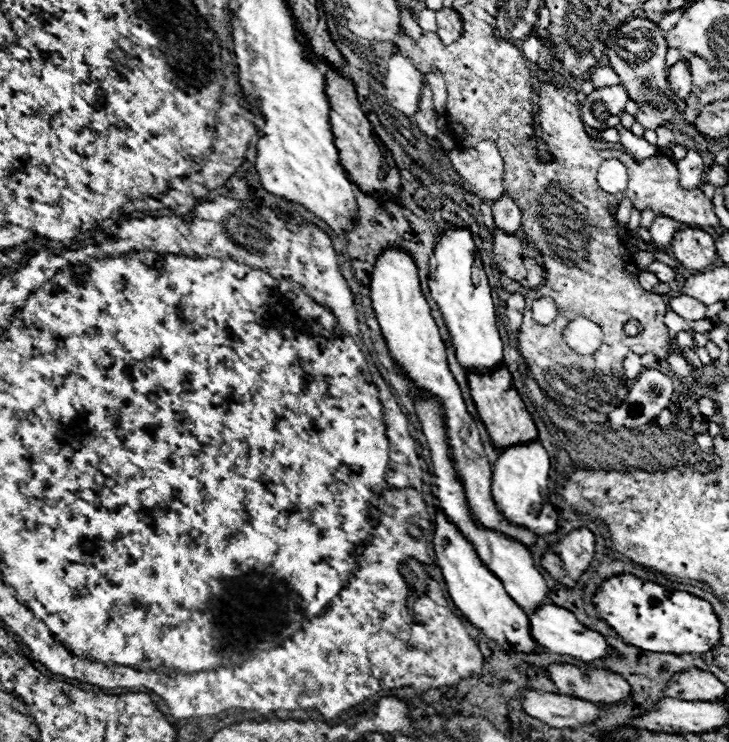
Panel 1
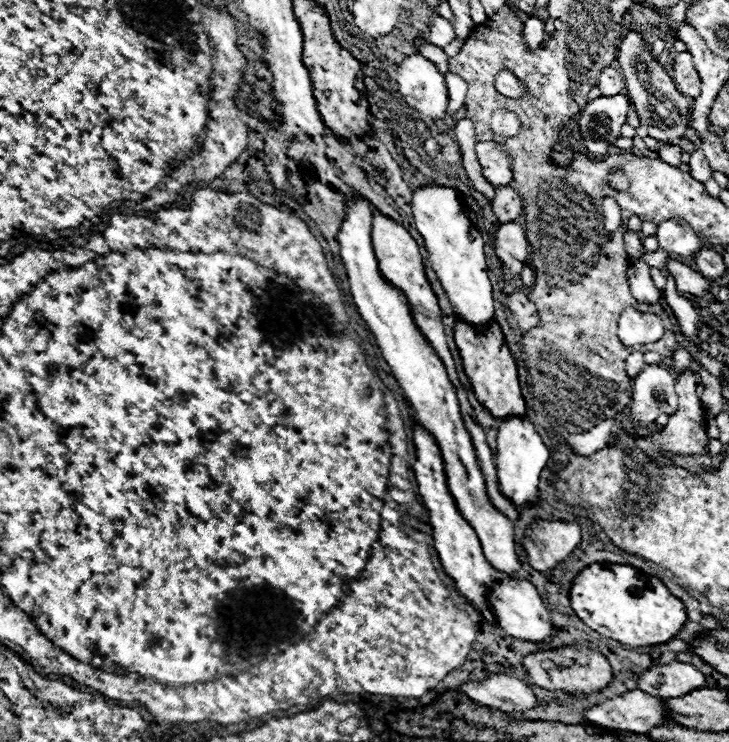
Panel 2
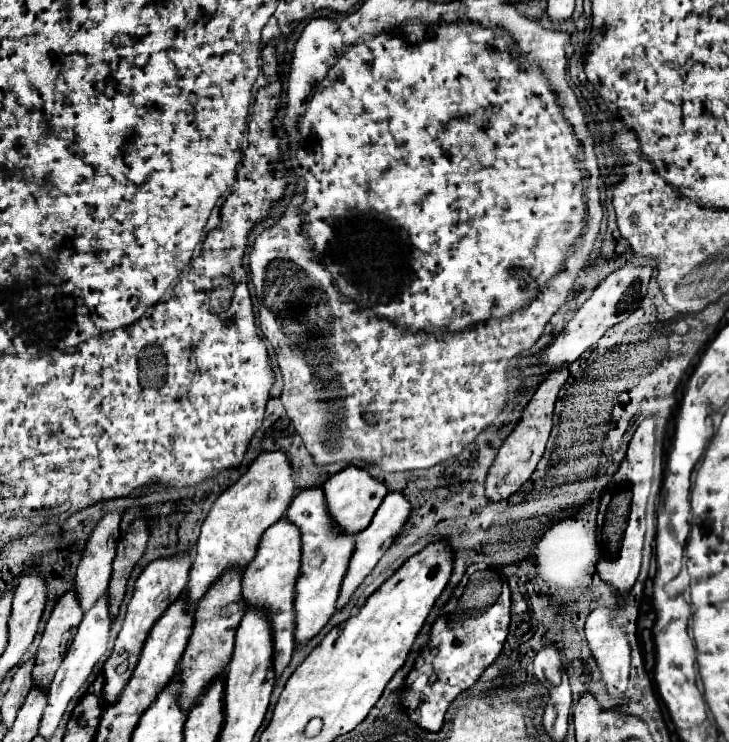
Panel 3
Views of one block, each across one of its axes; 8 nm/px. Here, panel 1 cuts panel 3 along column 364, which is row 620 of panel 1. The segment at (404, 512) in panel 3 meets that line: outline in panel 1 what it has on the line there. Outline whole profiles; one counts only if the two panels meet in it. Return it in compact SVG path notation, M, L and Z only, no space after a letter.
M544 604L544 608L536 608L536 612L532 612L532 616L528 616L528 620L530 620L530 636L534 638L536 644L540 644L548 652L574 656L574 658L580 658L584 662L604 658L608 654L608 646L604 642L604 636L596 630L588 630L586 626L582 626L574 618L572 612L568 612L560 606Z

